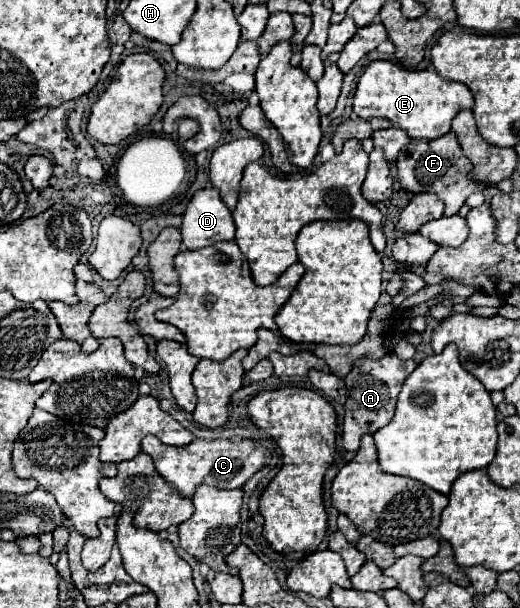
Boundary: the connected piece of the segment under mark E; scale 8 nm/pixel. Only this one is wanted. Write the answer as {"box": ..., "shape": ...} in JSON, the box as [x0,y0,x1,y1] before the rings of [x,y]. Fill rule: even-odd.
{"box":[354,61,474,139],"shape":[[[372,61],[362,73],[354,95],[354,113],[358,117],[384,117],[392,125],[406,129],[412,139],[438,139],[446,135],[452,119],[472,105],[474,97],[464,83],[448,81],[436,71],[406,69],[392,61]]]}

